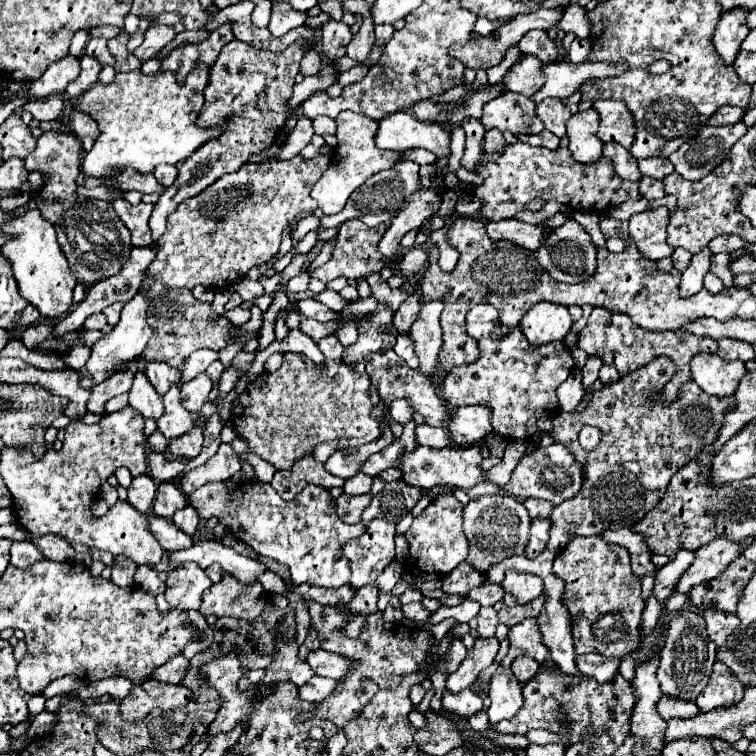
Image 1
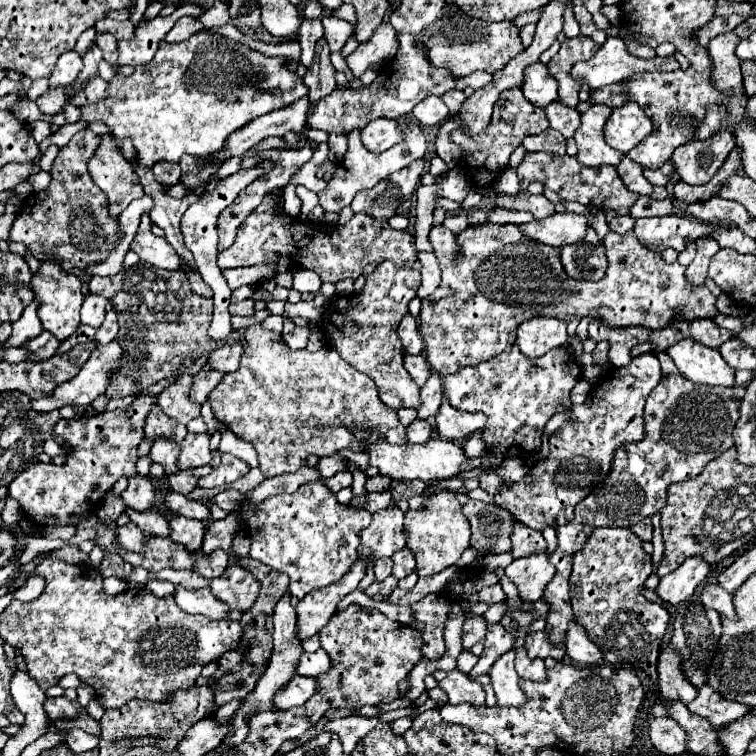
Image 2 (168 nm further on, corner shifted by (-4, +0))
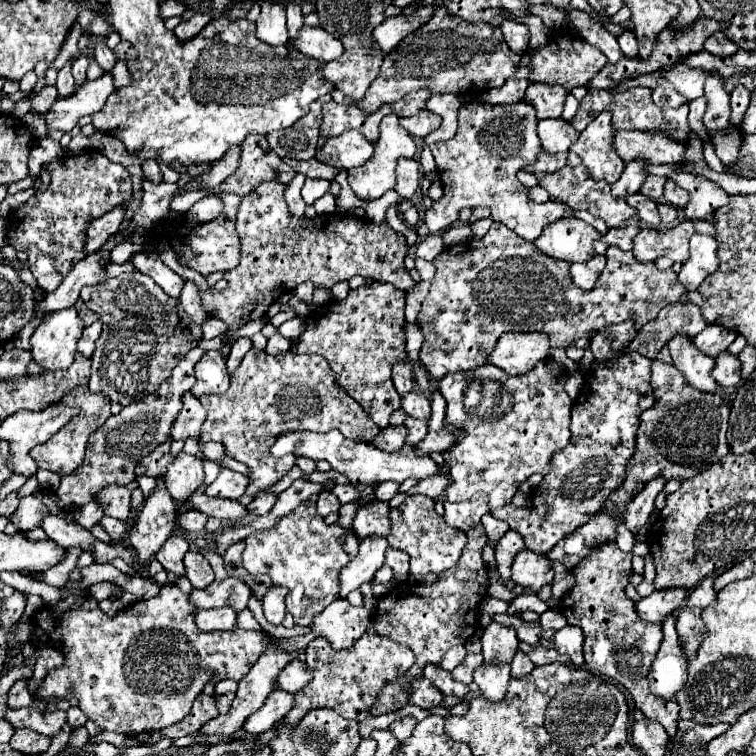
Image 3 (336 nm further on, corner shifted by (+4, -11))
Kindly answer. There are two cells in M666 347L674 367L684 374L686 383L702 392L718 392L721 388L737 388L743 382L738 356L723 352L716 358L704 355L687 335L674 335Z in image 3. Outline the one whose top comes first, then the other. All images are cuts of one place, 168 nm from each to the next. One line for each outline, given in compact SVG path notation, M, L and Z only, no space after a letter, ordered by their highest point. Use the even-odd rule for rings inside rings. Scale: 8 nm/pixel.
M674 335L666 347L672 355L674 367L684 374L686 383L697 387L702 392L718 392L719 386L711 375L715 358L704 355L687 335Z
M728 352L717 355L711 375L719 389L728 387L736 389L740 382L743 382L740 359Z

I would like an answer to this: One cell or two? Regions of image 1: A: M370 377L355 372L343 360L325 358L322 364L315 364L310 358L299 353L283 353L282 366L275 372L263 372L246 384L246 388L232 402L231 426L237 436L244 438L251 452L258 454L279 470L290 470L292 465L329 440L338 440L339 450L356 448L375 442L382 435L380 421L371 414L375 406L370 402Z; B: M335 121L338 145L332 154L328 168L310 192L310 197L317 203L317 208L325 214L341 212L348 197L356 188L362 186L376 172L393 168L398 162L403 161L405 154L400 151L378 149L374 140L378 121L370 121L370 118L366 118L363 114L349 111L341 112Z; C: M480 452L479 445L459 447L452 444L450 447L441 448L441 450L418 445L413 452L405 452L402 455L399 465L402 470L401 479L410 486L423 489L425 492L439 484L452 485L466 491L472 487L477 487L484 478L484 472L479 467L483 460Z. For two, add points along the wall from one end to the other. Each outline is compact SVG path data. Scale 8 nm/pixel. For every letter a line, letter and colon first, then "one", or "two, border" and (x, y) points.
A: one
B: one
C: one

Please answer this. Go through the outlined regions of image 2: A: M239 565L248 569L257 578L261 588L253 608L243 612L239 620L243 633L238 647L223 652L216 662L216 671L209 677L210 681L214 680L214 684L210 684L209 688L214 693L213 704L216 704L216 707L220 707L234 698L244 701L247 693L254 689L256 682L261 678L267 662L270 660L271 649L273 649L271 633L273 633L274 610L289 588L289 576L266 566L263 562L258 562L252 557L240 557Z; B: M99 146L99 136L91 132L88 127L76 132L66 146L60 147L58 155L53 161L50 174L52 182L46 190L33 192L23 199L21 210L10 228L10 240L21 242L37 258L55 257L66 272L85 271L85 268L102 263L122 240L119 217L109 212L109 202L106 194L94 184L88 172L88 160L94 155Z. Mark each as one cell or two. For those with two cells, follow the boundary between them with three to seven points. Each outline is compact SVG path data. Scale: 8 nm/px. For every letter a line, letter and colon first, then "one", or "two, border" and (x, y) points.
A: one
B: one

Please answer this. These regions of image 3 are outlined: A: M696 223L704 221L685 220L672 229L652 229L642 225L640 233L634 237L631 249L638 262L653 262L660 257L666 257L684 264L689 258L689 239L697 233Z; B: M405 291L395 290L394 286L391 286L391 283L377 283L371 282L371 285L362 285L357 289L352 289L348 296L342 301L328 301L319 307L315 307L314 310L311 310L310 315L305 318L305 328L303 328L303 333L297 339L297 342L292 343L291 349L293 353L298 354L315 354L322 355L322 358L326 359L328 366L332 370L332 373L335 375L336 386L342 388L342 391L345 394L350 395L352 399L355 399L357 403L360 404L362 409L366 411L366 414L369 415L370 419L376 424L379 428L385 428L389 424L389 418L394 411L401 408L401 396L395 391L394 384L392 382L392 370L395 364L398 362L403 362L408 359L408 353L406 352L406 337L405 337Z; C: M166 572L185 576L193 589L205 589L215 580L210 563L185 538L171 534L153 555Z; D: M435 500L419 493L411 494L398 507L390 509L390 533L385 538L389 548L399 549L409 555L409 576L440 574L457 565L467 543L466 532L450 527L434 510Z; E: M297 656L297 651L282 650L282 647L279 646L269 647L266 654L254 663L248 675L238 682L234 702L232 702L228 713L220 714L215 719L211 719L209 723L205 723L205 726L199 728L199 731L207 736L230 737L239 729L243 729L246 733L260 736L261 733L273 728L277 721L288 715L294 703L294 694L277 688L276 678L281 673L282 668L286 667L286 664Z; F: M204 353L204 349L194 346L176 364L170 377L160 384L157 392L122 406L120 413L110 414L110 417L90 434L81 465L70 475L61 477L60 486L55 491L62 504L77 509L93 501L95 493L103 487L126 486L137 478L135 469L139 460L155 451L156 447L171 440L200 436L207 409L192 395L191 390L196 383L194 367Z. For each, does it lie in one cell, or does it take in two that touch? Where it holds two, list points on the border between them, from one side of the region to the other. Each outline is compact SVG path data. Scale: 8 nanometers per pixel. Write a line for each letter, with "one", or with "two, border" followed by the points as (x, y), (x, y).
A: one
B: one
C: two, border (191, 546), (182, 558), (185, 575)
D: one
E: two, border (276, 687), (262, 704), (245, 719), (241, 725), (242, 728)
F: two, border (190, 392), (188, 391), (182, 397), (182, 408), (170, 429), (172, 439)

